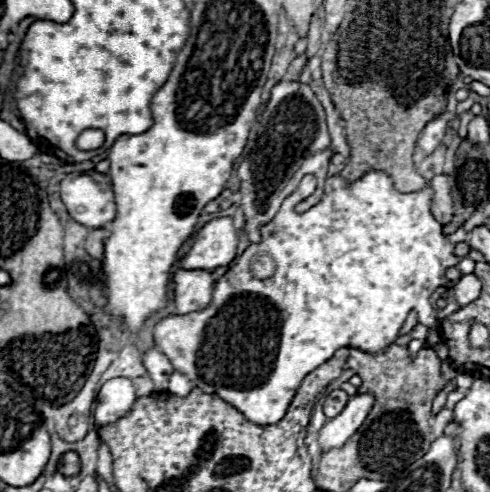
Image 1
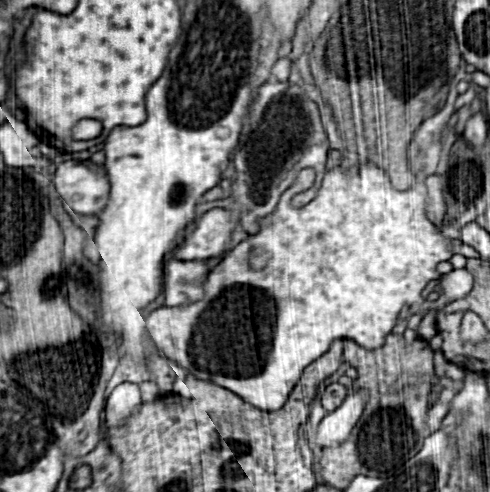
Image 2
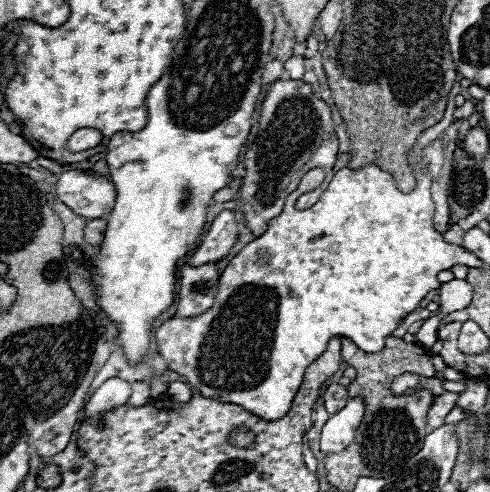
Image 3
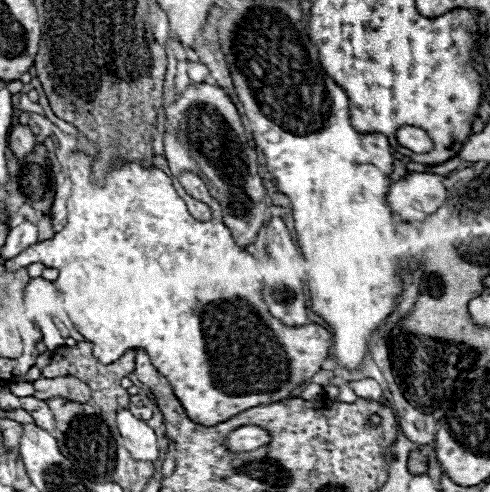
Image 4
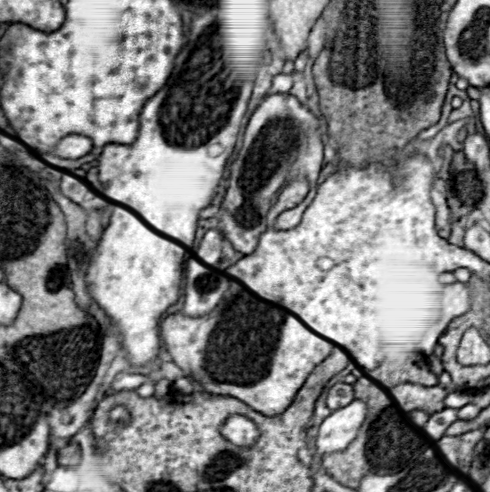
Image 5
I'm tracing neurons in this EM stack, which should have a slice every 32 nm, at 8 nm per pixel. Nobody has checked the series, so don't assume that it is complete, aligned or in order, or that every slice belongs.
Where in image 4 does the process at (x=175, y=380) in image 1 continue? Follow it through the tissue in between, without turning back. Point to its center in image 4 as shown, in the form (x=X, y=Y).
(x=311, y=392)

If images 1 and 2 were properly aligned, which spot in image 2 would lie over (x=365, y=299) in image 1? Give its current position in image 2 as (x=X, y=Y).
(x=361, y=291)

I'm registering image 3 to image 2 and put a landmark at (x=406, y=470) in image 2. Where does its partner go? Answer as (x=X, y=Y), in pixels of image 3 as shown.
(x=408, y=468)

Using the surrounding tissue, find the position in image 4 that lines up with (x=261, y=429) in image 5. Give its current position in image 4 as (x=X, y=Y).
(x=219, y=439)

